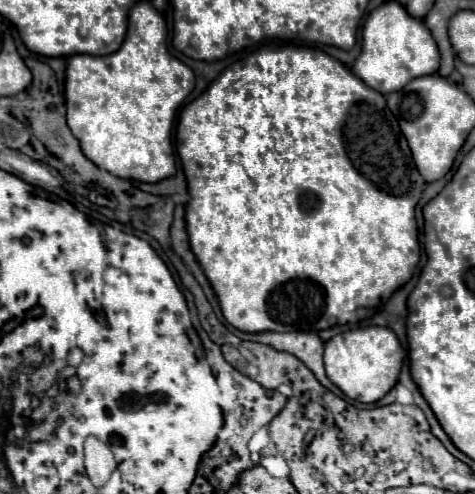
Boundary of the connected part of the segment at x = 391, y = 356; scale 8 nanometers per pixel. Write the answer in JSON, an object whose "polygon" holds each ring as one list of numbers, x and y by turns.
{"polygon":[[365,326,333,336,325,344,327,378,349,398,371,404,383,398,395,384,403,364,403,350,387,326]]}

